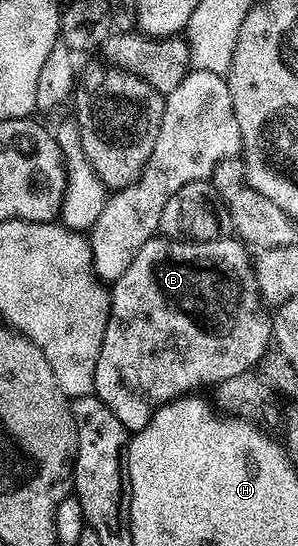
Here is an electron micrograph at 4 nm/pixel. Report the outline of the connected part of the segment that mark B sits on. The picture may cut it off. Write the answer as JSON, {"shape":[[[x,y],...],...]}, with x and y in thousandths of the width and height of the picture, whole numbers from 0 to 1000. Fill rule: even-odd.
{"shape":[[[520,432],[507,440],[493,440],[493,447],[480,447],[480,454],[466,454],[453,476],[440,476],[440,484],[426,484],[426,498],[413,498],[413,505],[399,505],[393,515],[376,518],[366,542],[366,584],[359,601],[346,608],[332,659],[319,667],[312,722],[332,733],[346,733],[346,740],[359,740],[359,747],[372,747],[372,755],[386,755],[399,777],[413,777],[423,788],[436,791],[477,788],[537,744],[557,744],[564,736],[581,736],[594,729],[644,723],[651,718],[671,716],[661,714],[671,707],[715,711],[735,700],[775,696],[775,689],[839,683],[886,656],[909,634],[909,582],[899,573],[889,577],[893,562],[862,533],[856,487],[846,478],[836,482],[832,463],[839,465],[839,460],[782,432],[725,436],[705,443],[638,443]]]}

